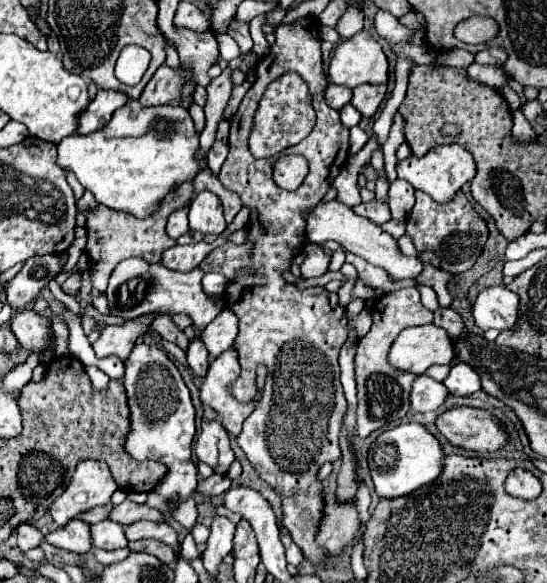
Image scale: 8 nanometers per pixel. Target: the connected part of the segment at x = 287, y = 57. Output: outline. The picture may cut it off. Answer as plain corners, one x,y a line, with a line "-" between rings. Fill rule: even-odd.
313,17
301,18
301,21
295,21
291,25
281,25
275,31
277,41
271,45
269,53
265,57
261,57
257,61
255,67
255,75
257,81
253,83
253,87
249,89
249,93
245,95
245,99
241,101
233,121
231,121
231,133
229,133
229,155
219,171
219,179
221,183
235,191
243,205
247,205
251,209
249,215
249,223
247,223
247,235
249,241
253,243
253,257
249,257
249,243
245,245
235,245
235,243
223,243
221,247
213,249
203,263
199,265
205,273
209,271
217,271
223,273
229,279
229,285
225,289
227,295
227,307
231,307
235,311
235,315
239,317
239,335
235,339
235,349
239,351
239,363
241,363
241,373
239,377
229,385
231,395
237,399
237,395
257,395
257,387
255,387
255,369
259,363
265,363
269,369
267,375
267,387
263,391
263,397
257,405
257,409
245,419
243,423
243,433
237,437
239,447
245,451
247,459
251,461
251,465
255,467
255,471
259,473
259,477
263,481
267,481
271,487
275,487
281,495
283,495
283,527
287,527
287,531
291,533
293,541
301,547
305,559
309,559
313,565
317,567
325,567
329,565
327,561
327,553
321,545
317,545
315,537
319,533
319,523
323,519
323,507
325,507
325,497
323,497
323,485
317,479
317,473
321,469
323,463
331,461
331,459
339,459
339,433
341,433
341,421
343,415
347,411
347,401
343,395
343,387
339,383
339,365
337,365
337,355
341,345
347,339
347,317
345,317
345,309
339,307
339,299
337,293
327,293
327,289
323,287
311,287
311,289
299,289
297,285
287,283
281,277
281,271
289,269
291,261
295,255
299,255
303,249
303,233
305,233
305,225
303,225
303,209
311,209
311,205
319,203
323,199
323,195
331,189
333,177
337,177
349,157
349,129
345,129
341,125
339,119
339,111
331,109
325,103
325,87
327,87
327,77
323,73
323,61
321,61
321,37
319,37
319,21
-
283,71
297,71
305,83
309,85
309,91
313,95
313,105
317,111
317,123
313,127
313,131
295,147
285,149
281,155
303,155
309,161
309,175
305,177
303,185
297,191
285,191
279,189
273,181
273,163
279,159
279,155
267,157
267,159
255,159
249,151
249,135
253,129
253,117
255,111
259,107
259,101
263,97
267,85
273,81
273,77
279,77
-
243,267
251,267
257,271
255,277
245,277
239,271

